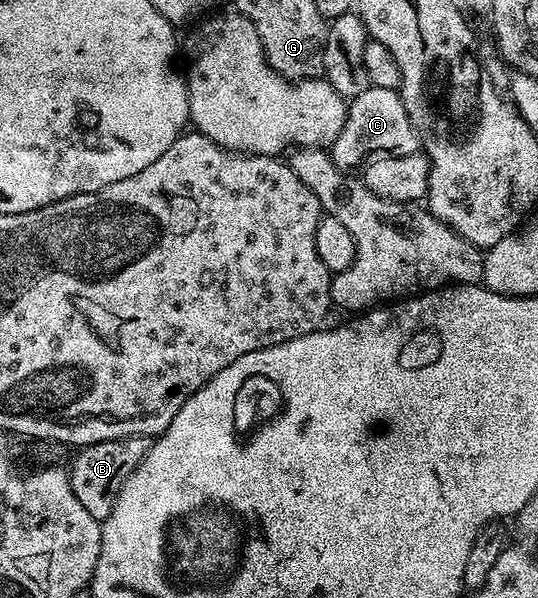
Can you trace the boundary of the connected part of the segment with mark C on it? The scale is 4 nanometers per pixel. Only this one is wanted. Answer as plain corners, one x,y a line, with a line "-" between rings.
369,85
368,89
348,102
346,124
338,132
338,140
330,148
334,164
345,172
363,167
373,156
390,152
391,157
410,156
421,149
422,143
416,127
412,125
404,102
395,89
384,90
382,87

